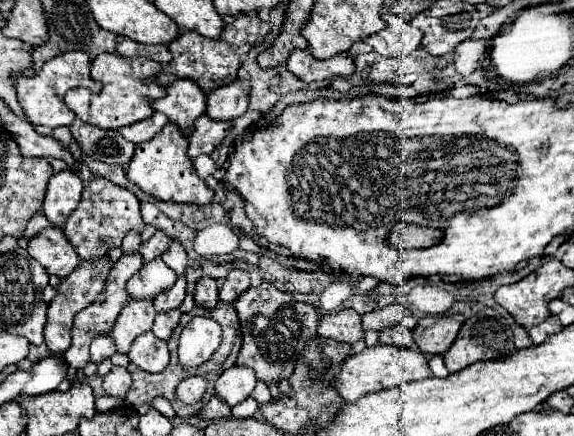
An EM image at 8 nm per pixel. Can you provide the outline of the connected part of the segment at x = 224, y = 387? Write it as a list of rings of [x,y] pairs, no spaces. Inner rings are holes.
[[[231,366],[229,370],[225,370],[217,382],[215,382],[215,392],[217,396],[221,396],[229,406],[235,406],[239,402],[243,402],[255,388],[257,384],[257,376],[253,372],[253,368],[245,368],[245,366]]]

